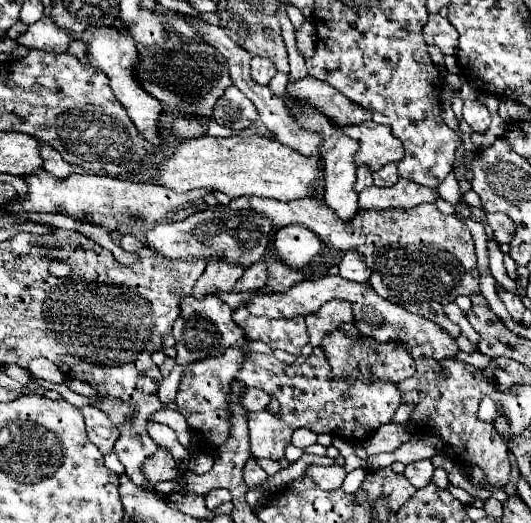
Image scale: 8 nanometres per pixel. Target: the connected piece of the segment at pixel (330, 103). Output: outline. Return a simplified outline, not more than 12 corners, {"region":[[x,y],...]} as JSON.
{"region":[[312,76],[288,82],[284,100],[314,104],[334,126],[372,118]]}

